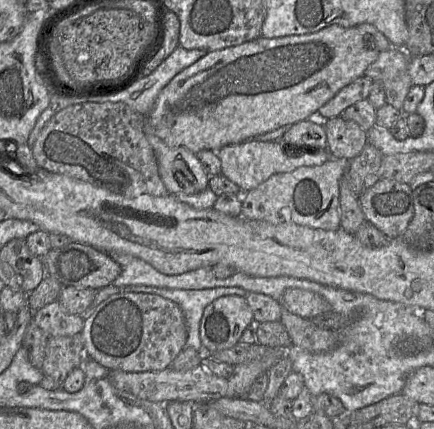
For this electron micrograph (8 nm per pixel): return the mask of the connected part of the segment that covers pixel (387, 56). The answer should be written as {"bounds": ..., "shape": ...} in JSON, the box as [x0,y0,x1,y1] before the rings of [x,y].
{"bounds":[364,47,413,110],"shape":[[[391,47],[390,51],[379,52],[377,59],[365,70],[364,76],[380,82],[384,88],[386,103],[401,110],[405,97],[413,86],[408,73],[412,56],[403,48],[398,49],[401,51]]]}

